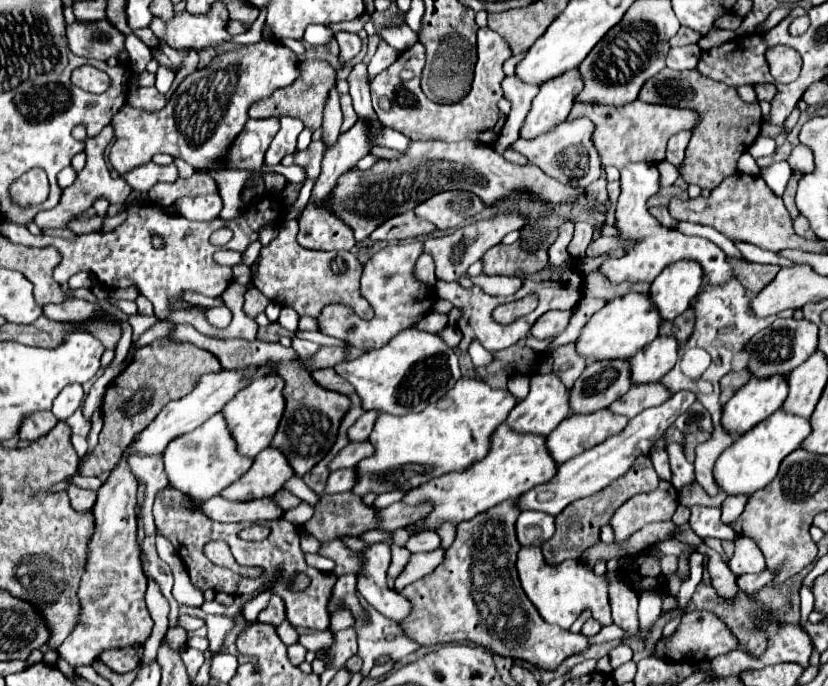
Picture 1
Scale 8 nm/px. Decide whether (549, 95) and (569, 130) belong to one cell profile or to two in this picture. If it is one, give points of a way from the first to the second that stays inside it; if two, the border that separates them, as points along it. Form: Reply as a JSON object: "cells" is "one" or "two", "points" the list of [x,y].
{"cells":"two","points":[[520,137],[527,140],[536,139],[536,137],[544,133],[553,131],[560,123],[567,120]]}

